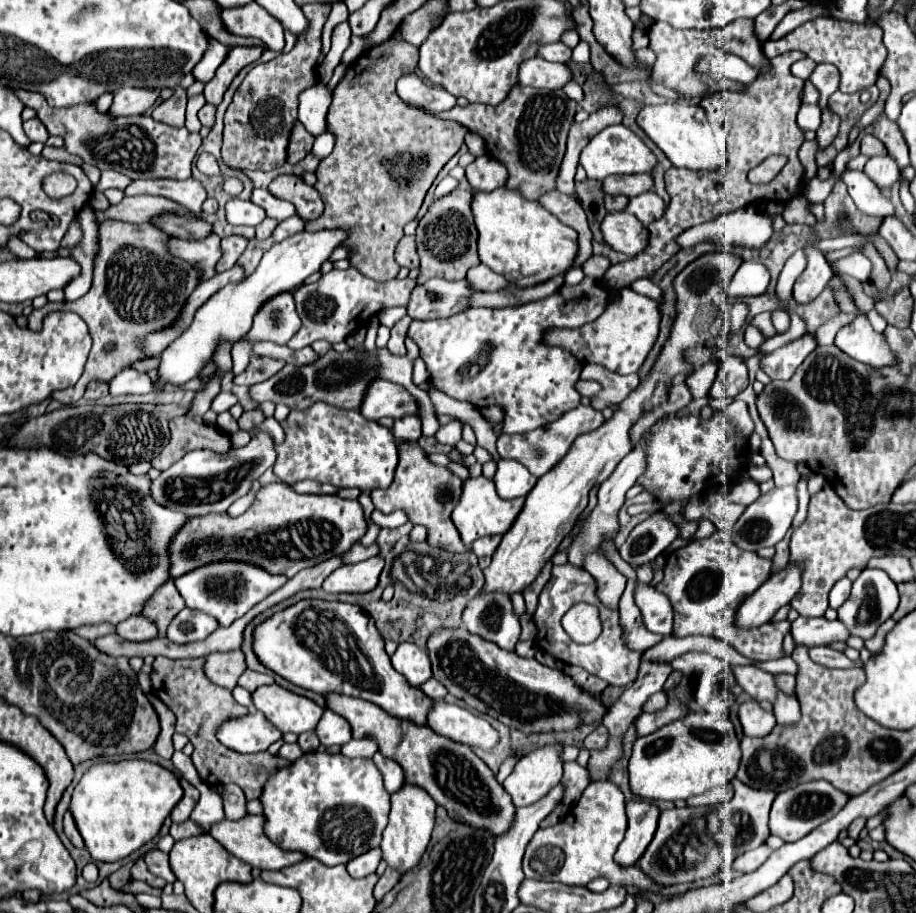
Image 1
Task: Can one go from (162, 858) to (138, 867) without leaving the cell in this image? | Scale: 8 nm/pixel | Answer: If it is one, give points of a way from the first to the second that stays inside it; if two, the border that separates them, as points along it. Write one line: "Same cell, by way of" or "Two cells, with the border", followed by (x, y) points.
Two cells, with the border (142, 858), (146, 862), (148, 871), (150, 871), (152, 875), (156, 875), (156, 877), (165, 879), (167, 882)

